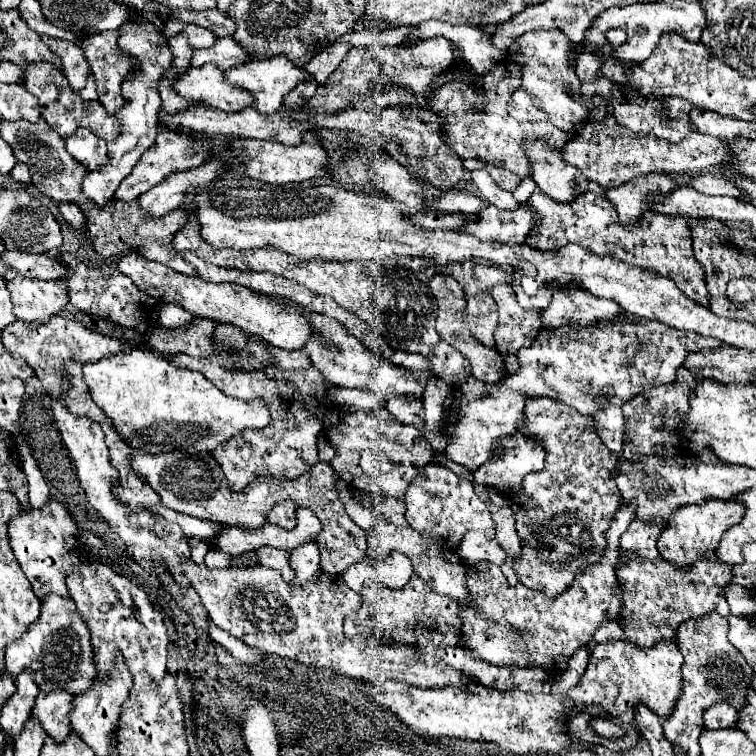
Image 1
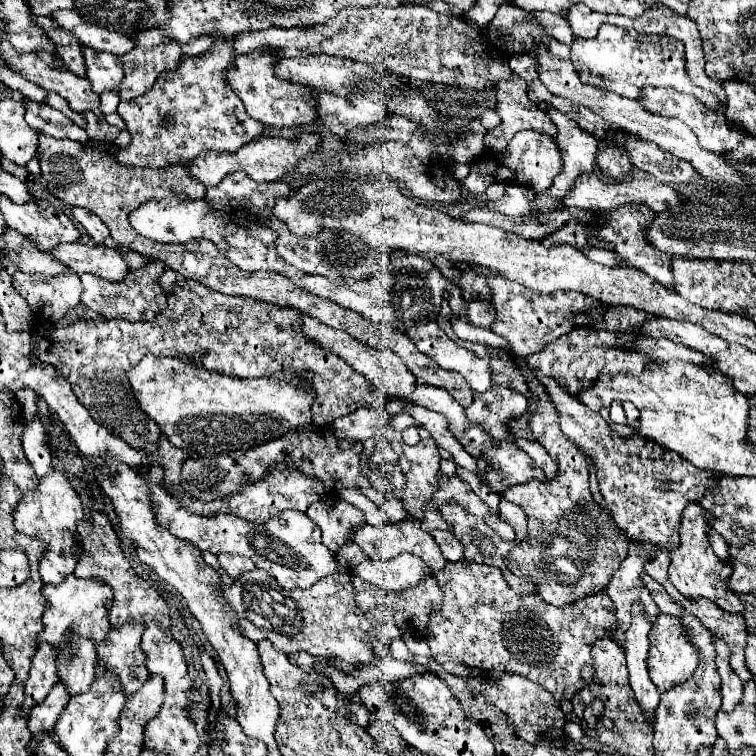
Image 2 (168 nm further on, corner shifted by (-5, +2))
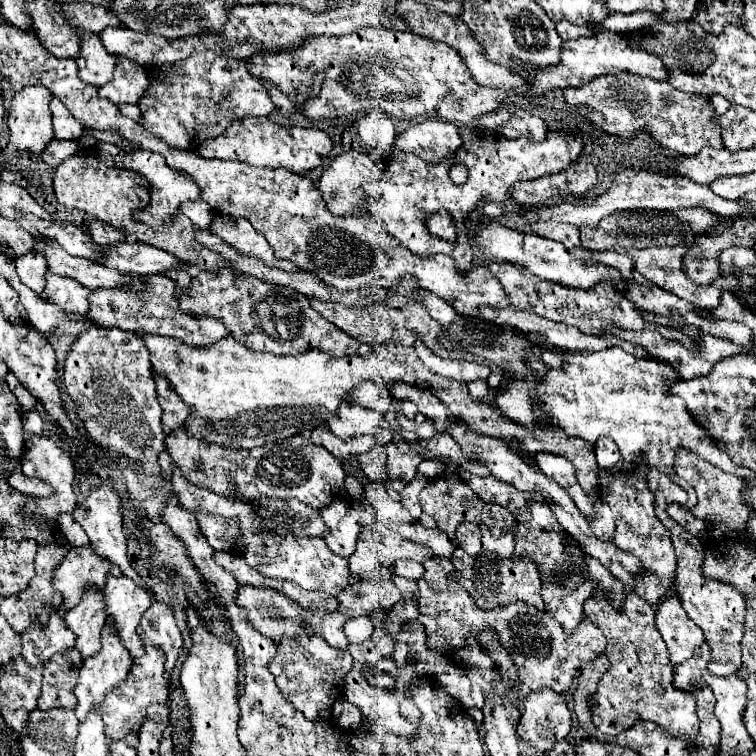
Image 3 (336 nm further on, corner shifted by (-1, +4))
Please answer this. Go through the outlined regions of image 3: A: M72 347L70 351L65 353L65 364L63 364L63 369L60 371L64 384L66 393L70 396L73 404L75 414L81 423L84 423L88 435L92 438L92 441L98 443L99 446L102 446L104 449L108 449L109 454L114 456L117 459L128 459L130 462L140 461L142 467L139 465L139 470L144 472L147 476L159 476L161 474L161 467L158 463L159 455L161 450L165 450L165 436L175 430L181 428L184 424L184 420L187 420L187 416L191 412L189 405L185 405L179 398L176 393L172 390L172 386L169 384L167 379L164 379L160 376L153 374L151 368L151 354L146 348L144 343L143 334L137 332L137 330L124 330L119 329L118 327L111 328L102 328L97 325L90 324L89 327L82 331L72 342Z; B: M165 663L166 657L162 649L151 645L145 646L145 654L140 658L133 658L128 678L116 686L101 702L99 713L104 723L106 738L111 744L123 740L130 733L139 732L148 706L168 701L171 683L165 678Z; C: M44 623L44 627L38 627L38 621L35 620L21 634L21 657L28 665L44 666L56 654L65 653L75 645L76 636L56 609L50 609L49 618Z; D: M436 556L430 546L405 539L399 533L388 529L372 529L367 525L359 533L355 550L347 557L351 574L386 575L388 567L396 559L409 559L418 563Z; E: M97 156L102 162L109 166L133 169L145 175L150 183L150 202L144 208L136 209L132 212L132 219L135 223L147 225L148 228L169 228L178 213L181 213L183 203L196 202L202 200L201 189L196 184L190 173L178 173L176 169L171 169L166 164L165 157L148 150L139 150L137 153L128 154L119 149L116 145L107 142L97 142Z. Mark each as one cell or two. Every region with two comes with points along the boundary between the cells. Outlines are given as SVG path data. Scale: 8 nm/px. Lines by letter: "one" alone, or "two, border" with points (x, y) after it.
A: two, border (153, 374), (155, 394), (162, 412), (160, 422), (166, 434)
B: one
C: one
D: one
E: one

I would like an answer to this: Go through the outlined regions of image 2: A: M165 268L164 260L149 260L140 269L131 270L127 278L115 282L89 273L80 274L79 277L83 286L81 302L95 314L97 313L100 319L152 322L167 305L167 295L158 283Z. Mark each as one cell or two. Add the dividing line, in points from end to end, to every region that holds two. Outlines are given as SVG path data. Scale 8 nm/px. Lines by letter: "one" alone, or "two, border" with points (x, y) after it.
A: one

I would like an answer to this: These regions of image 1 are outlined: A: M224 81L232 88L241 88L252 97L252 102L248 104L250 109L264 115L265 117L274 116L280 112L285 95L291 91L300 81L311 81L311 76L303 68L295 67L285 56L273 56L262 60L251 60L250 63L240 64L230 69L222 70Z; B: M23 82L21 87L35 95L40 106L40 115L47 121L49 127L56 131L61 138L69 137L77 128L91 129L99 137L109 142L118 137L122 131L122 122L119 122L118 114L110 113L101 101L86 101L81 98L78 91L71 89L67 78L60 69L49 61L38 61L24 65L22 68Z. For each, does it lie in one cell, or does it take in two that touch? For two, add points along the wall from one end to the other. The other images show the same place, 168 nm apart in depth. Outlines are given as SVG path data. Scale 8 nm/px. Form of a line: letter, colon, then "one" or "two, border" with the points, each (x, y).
A: one
B: one

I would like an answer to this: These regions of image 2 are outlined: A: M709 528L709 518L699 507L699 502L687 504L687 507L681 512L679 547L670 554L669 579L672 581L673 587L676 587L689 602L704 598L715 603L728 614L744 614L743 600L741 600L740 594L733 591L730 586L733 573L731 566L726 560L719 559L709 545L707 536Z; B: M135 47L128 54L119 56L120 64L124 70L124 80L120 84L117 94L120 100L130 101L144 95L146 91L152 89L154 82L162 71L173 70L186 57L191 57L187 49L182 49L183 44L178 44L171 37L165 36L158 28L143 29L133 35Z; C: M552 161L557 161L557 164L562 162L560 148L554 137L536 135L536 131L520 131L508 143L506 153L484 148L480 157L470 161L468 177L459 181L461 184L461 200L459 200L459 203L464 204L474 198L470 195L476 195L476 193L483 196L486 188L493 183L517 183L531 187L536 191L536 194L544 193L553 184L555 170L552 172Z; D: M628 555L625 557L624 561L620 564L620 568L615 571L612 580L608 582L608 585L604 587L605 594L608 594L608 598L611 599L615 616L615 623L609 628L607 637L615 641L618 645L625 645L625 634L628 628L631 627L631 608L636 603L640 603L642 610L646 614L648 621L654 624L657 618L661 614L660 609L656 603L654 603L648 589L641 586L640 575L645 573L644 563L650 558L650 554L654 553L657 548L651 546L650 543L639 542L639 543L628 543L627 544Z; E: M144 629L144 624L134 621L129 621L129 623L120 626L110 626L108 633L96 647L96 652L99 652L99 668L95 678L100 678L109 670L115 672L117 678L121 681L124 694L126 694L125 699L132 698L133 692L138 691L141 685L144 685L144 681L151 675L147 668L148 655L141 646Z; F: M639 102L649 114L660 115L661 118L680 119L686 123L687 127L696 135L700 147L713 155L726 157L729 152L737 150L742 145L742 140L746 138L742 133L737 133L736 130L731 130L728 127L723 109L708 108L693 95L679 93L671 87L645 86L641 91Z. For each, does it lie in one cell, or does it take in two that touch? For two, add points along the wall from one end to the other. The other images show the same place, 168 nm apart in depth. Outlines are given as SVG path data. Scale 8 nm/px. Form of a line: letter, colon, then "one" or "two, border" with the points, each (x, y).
A: one
B: one
C: one
D: one
E: one
F: one

